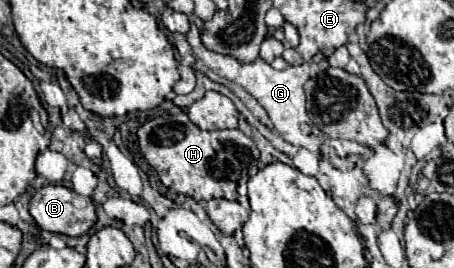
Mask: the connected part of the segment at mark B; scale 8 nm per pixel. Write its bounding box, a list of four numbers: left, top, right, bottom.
[29,185,97,237]

